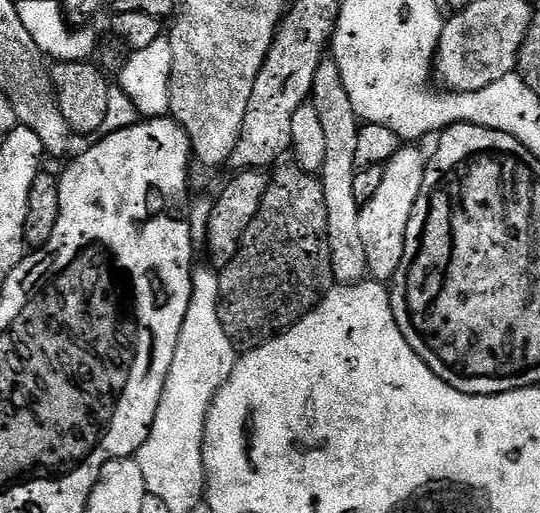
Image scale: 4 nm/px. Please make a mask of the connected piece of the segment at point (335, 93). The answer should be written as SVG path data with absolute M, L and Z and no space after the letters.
M324 59L323 65L317 70L309 100L315 105L321 118L321 127L325 129L325 162L321 179L325 190L327 233L335 284L360 284L369 276L367 251L365 242L361 239L361 206L353 198L353 178L357 171L357 134L361 121L355 115L353 102L349 102L349 94L343 89L341 70L337 70L334 59Z

